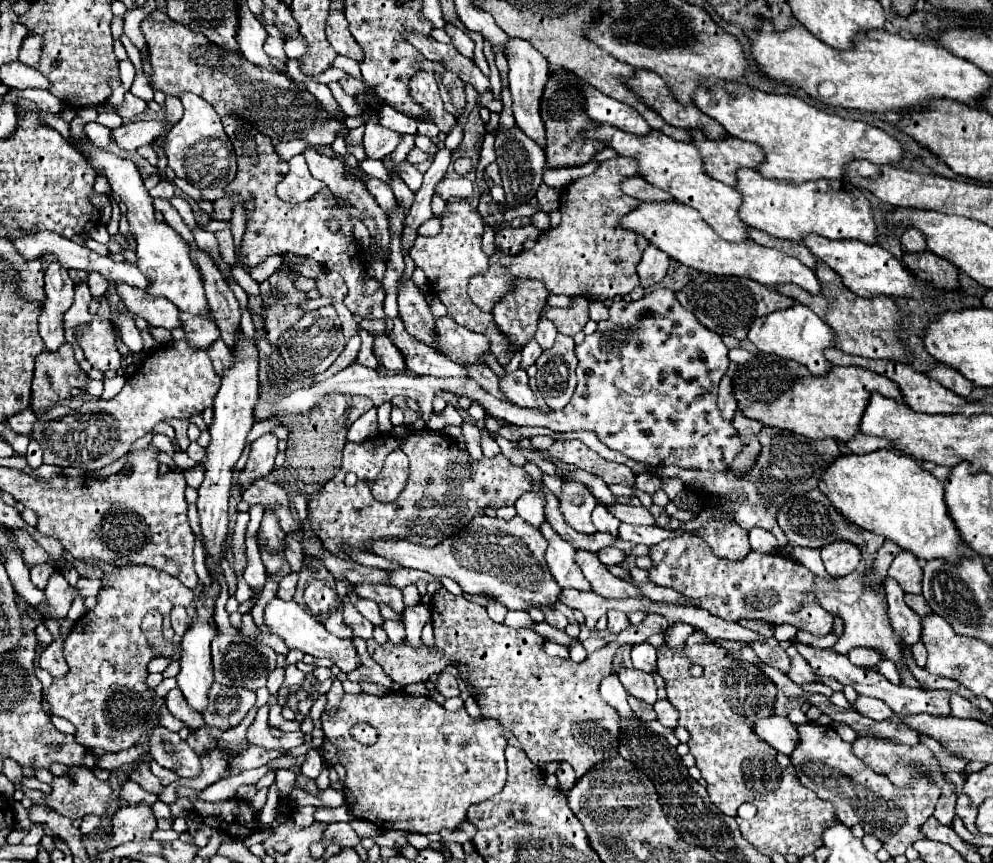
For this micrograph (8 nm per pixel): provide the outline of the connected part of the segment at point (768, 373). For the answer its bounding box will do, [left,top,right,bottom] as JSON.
[732,353,900,441]

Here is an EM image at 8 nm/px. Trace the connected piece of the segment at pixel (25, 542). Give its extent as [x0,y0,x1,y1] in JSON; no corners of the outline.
[14,529,56,567]

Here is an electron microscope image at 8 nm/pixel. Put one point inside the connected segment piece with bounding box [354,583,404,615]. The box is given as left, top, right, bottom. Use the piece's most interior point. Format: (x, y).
(392, 596)

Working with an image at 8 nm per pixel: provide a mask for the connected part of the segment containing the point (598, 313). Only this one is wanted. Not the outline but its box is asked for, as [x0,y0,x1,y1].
[590,301,608,323]

